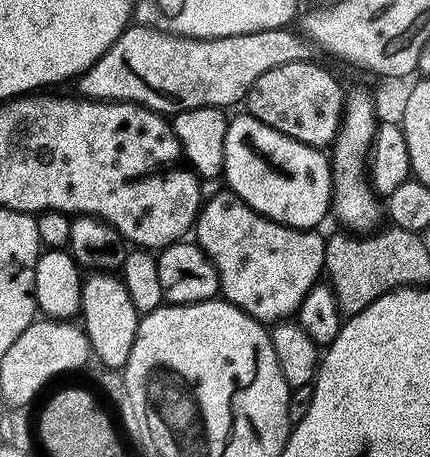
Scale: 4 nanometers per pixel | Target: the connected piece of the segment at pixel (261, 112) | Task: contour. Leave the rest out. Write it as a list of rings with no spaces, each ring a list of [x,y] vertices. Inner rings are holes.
[[[308,60],[281,64],[281,68],[269,68],[265,76],[257,76],[247,93],[245,110],[261,120],[261,124],[269,124],[269,128],[293,140],[301,140],[301,144],[327,148],[339,135],[344,97],[344,87],[339,87],[338,80],[315,60]]]

